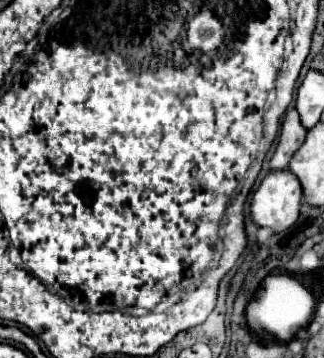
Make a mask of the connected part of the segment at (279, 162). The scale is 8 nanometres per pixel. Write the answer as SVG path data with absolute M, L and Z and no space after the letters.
M294 109L286 111L280 127L280 139L278 147L270 159L270 171L282 171L288 167L288 161L292 155L300 149L300 145L306 139L306 129L298 125L298 113Z

